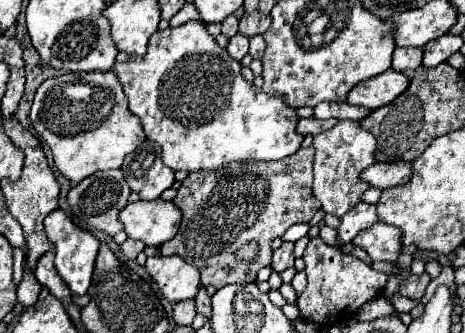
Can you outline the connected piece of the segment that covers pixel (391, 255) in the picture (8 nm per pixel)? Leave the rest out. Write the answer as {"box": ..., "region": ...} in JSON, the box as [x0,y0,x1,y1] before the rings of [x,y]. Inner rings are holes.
{"box":[352,223,402,261],"region":[[[376,223],[360,231],[352,243],[364,249],[372,261],[396,261],[402,251],[402,231],[388,223]]]}

